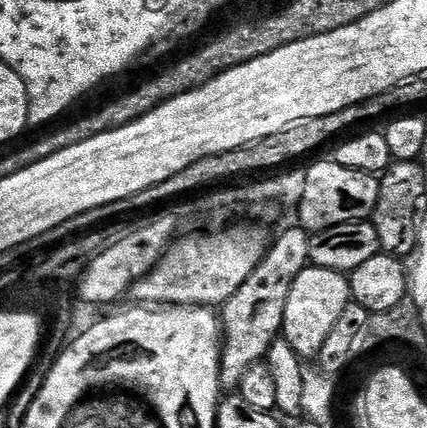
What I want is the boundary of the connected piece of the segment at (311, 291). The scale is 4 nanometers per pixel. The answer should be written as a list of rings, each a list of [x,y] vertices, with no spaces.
[[[307,265],[306,269],[292,280],[292,288],[288,292],[288,304],[284,304],[284,320],[282,321],[281,337],[298,353],[303,360],[317,359],[324,342],[332,328],[344,313],[344,308],[352,303],[350,297],[350,280],[347,275]]]

